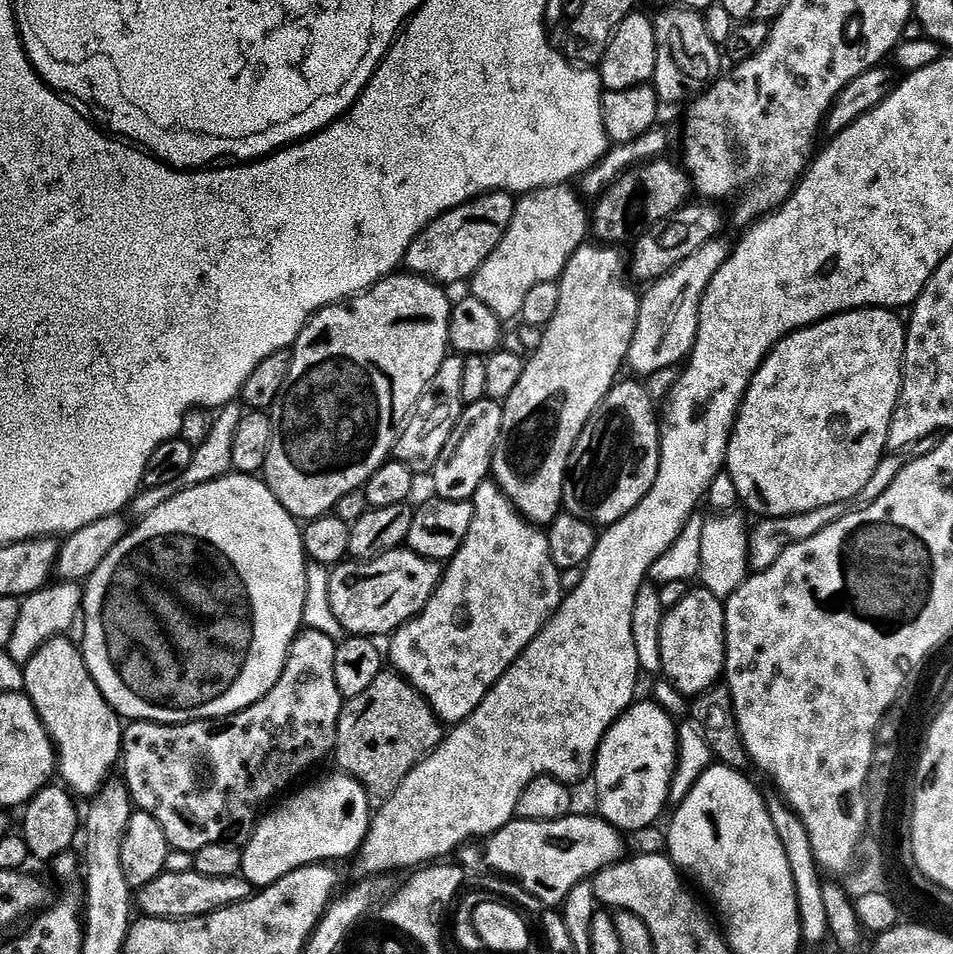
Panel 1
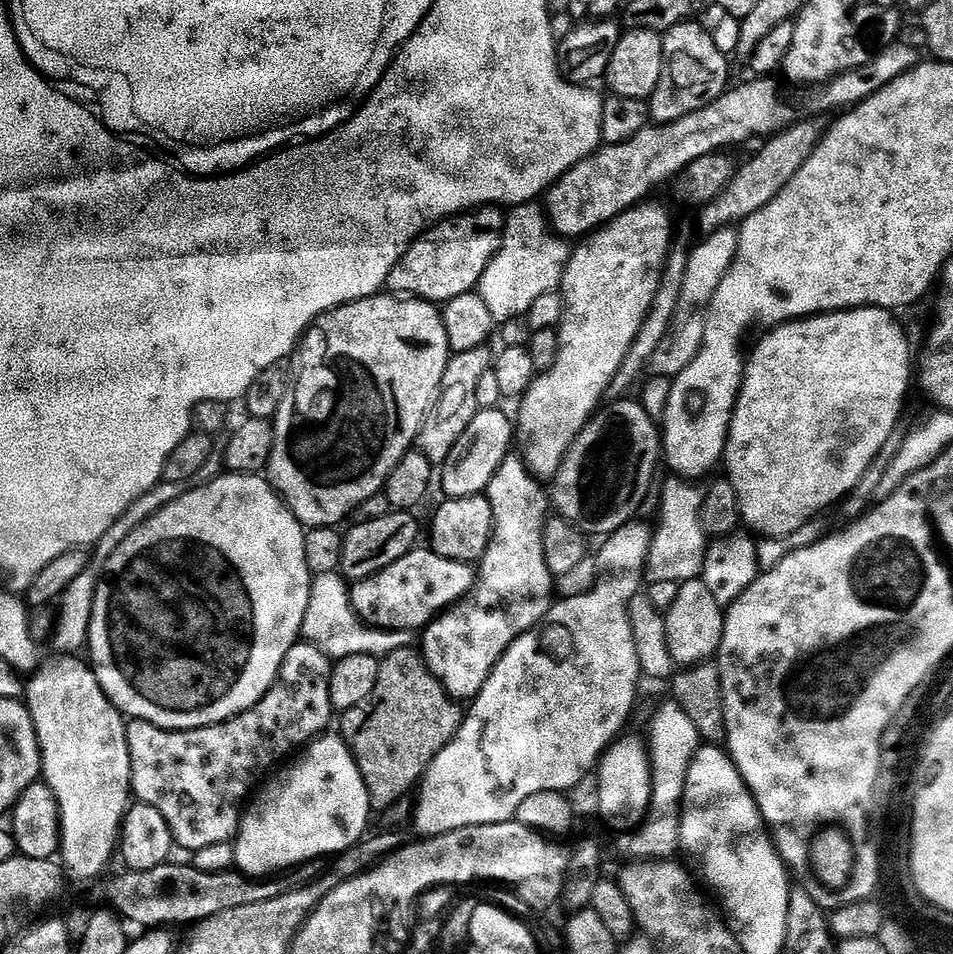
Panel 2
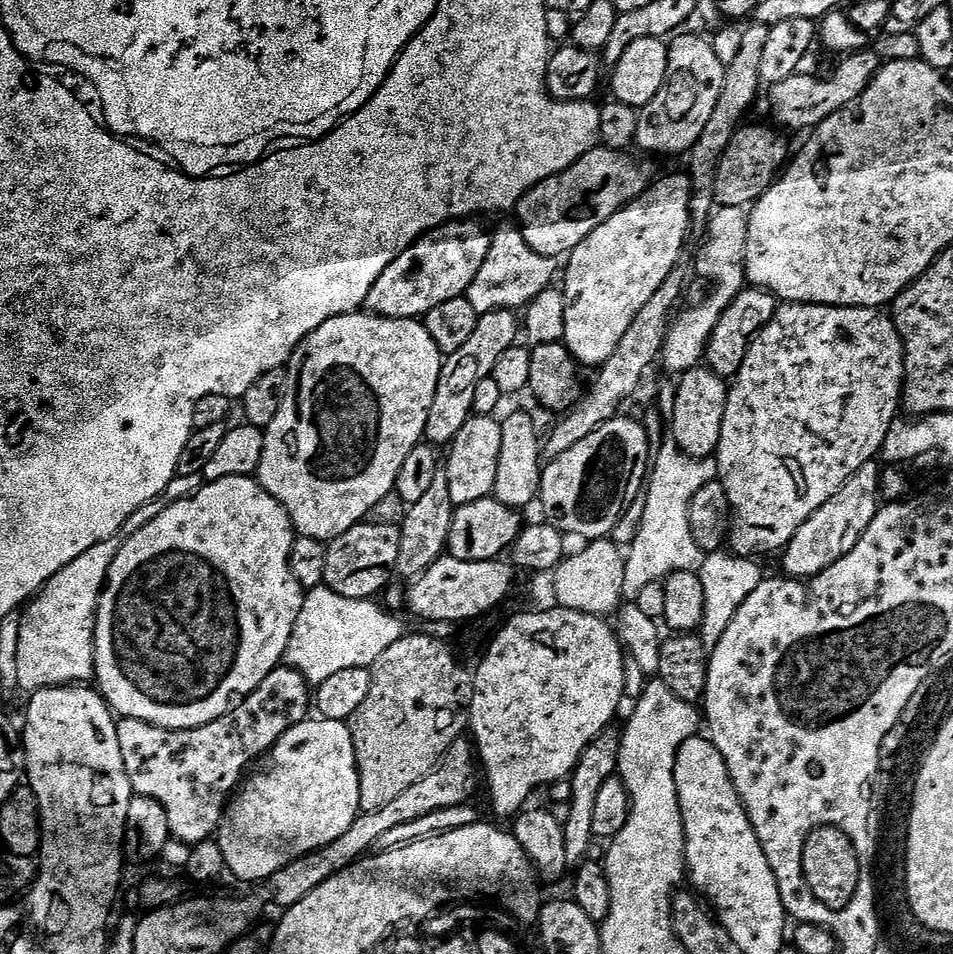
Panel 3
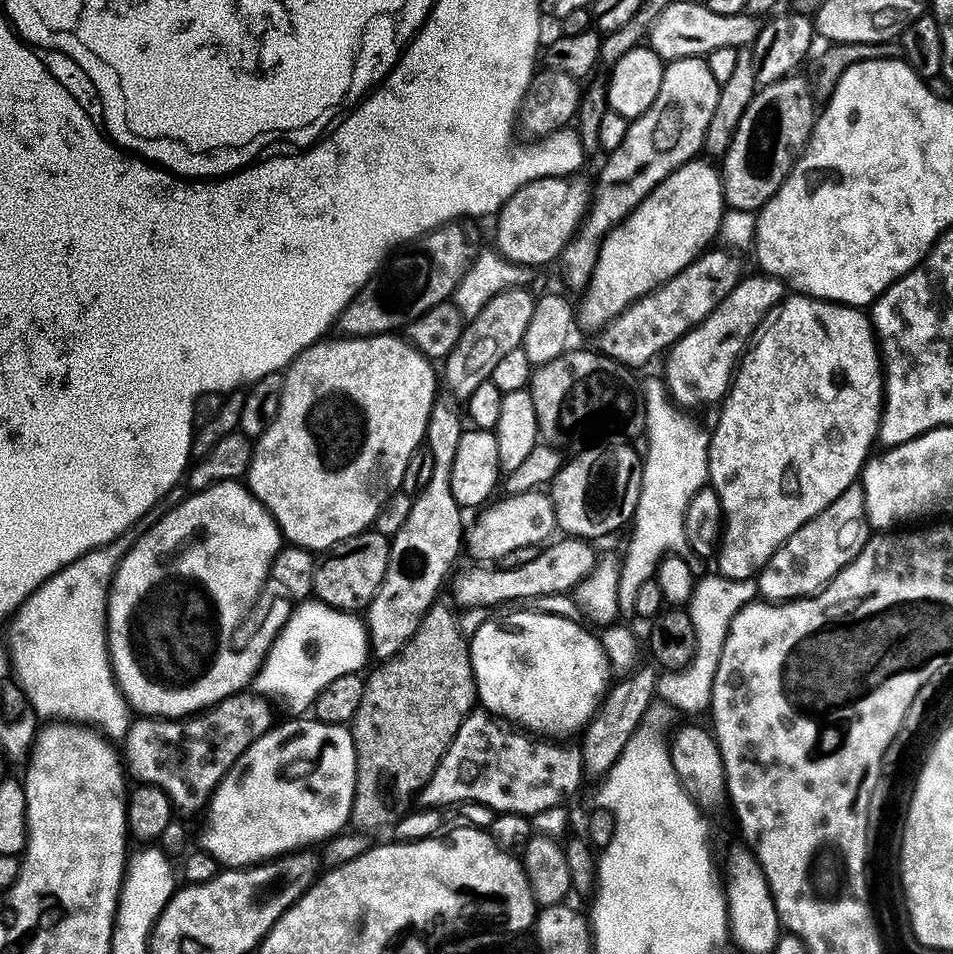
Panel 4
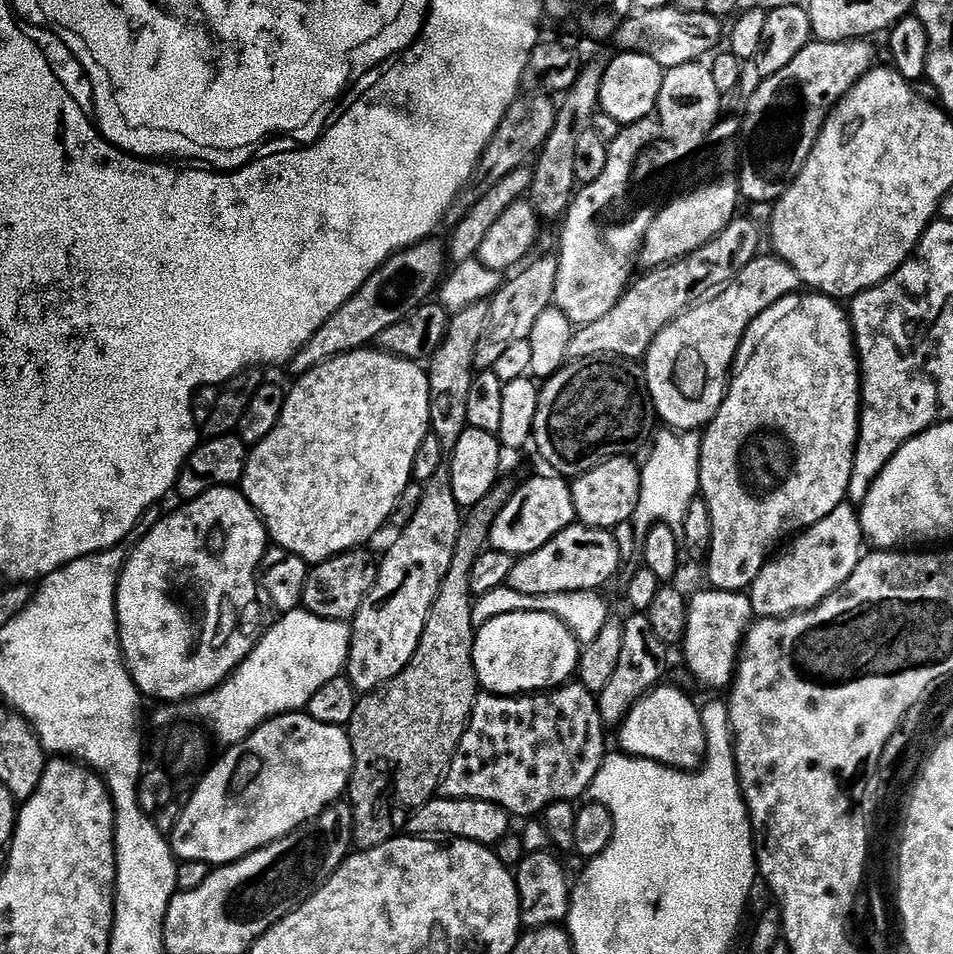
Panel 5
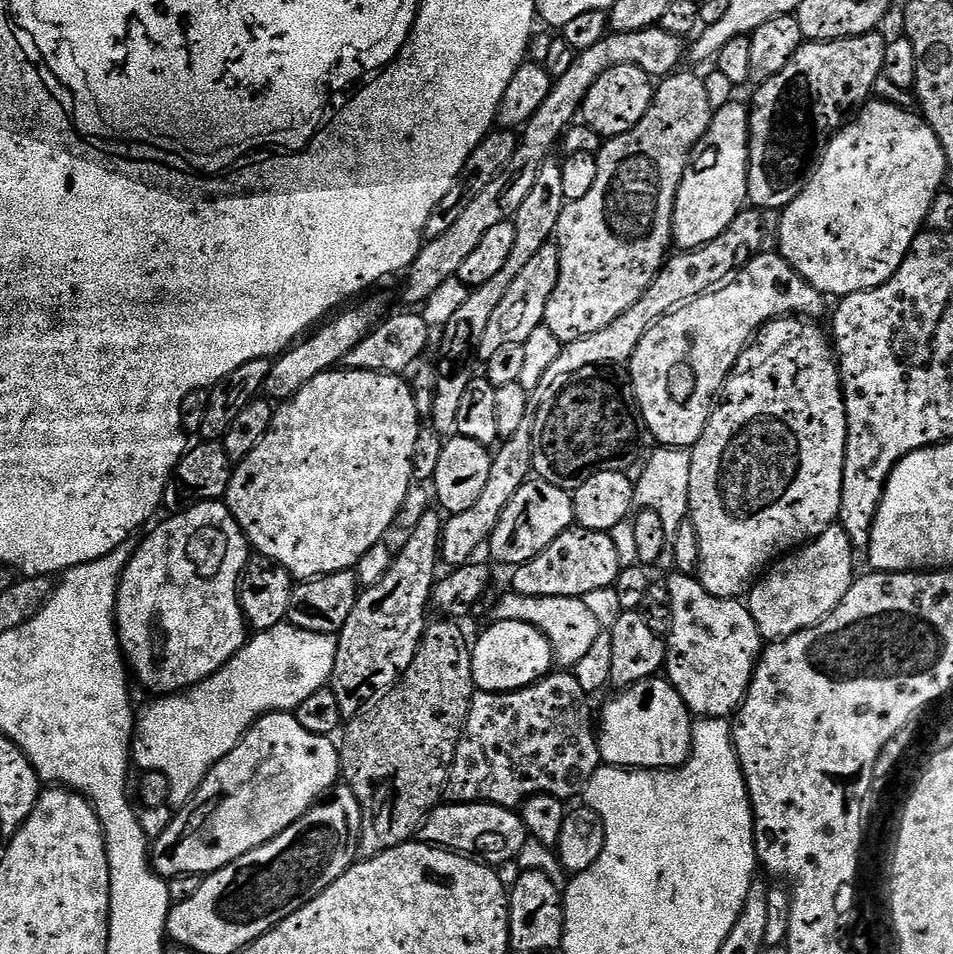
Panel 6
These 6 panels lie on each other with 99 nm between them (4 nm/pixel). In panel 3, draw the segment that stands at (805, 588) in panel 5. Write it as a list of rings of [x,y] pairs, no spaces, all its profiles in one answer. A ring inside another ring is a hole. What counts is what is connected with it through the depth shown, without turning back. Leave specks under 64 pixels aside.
[[[869,462],[856,475],[850,477],[848,483],[838,494],[831,496],[822,507],[813,514],[804,525],[797,530],[791,542],[782,550],[784,556],[783,575],[788,578],[811,578],[826,570],[834,562],[838,562],[862,538],[866,526],[876,517],[878,501],[872,491],[878,488],[878,472],[875,463]]]

